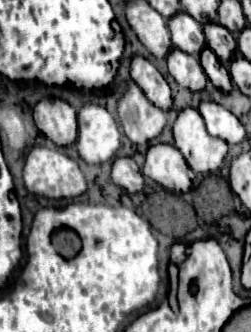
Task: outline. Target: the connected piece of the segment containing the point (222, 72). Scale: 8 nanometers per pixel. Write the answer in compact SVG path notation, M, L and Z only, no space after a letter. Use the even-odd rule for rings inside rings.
M204 47L200 51L200 65L204 69L204 73L208 75L208 79L224 93L230 93L232 89L232 81L230 81L230 75L228 75L228 69L226 65L216 57L214 51L210 51L208 47Z

